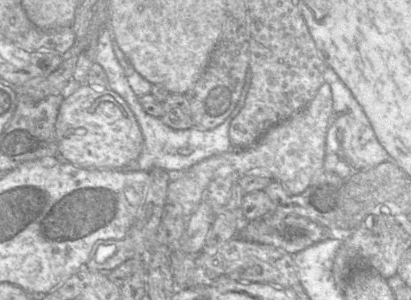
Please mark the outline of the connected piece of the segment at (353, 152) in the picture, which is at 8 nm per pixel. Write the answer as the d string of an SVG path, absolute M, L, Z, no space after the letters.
M329 66L324 72L324 81L330 85L333 99L332 114L326 136L324 169L347 179L355 171L370 169L388 161L390 156L378 141L362 107Z

